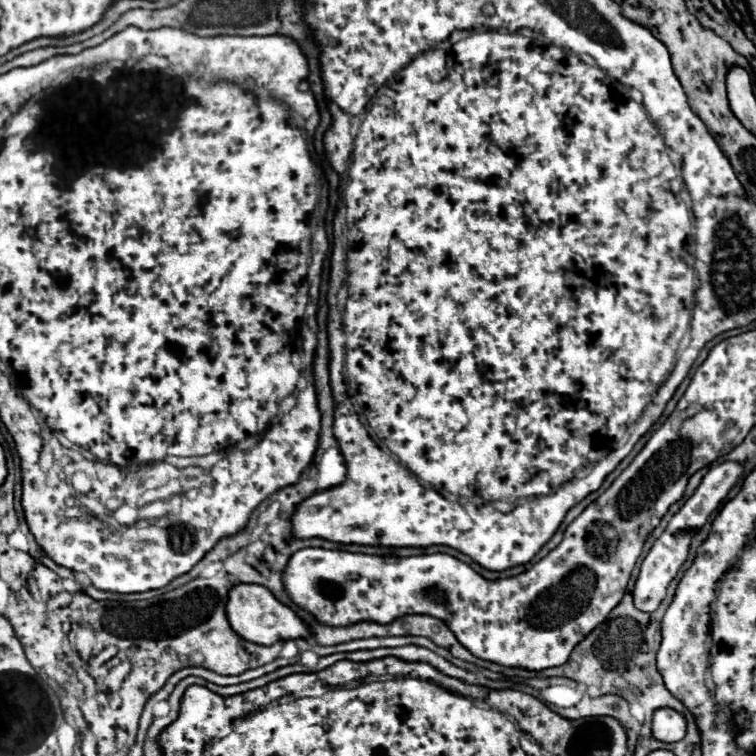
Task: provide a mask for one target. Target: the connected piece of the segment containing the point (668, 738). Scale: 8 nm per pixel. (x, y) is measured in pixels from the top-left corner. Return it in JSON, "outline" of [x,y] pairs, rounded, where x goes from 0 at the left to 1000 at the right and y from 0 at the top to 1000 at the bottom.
{"outline":[[[872,938],[864,946],[864,975],[877,983],[893,983],[906,975],[909,956],[893,938]]]}

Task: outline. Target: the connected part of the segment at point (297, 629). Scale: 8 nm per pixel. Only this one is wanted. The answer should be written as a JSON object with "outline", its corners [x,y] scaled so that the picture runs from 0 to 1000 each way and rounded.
{"outline":[[[316,771],[303,782],[300,790],[300,800],[298,800],[298,811],[303,819],[306,832],[324,848],[340,851],[340,853],[361,853],[366,848],[374,845],[393,845],[409,843],[406,829],[401,827],[401,821],[374,798],[369,798],[358,782],[348,774],[337,774],[337,771]]]}

